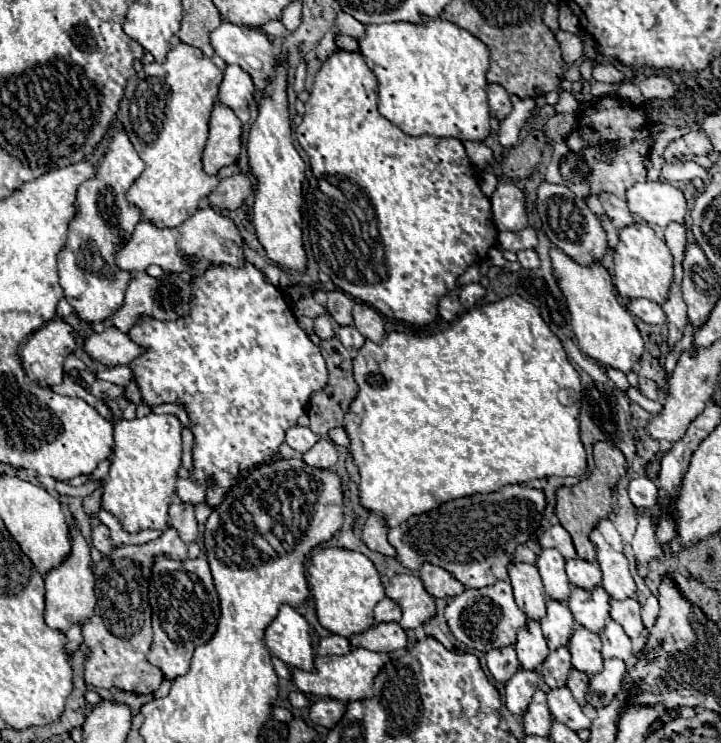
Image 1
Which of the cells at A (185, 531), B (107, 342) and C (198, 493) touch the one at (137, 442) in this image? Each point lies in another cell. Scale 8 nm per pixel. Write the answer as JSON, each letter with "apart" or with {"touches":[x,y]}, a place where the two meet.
{"A":{"touches":[168,511]},"B":"apart","C":{"touches":[176,488]}}

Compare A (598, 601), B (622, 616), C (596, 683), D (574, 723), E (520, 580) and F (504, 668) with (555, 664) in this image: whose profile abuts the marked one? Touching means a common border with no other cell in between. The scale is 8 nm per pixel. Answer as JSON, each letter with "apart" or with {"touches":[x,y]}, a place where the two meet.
{"A":"apart","B":"apart","C":"apart","D":{"touches":[558,687]},"E":"apart","F":"apart"}

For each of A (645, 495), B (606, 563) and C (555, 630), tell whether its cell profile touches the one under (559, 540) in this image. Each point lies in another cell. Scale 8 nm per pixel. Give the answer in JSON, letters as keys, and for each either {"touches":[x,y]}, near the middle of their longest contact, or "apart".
{"A":"apart","B":"apart","C":"apart"}

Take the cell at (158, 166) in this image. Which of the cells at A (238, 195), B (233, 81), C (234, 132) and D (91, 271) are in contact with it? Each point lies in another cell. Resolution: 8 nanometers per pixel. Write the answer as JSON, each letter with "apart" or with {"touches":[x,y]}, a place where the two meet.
{"A":{"touches":[219,181]},"B":{"touches":[221,83]},"C":{"touches":[205,145]},"D":{"touches":[138,176]}}

